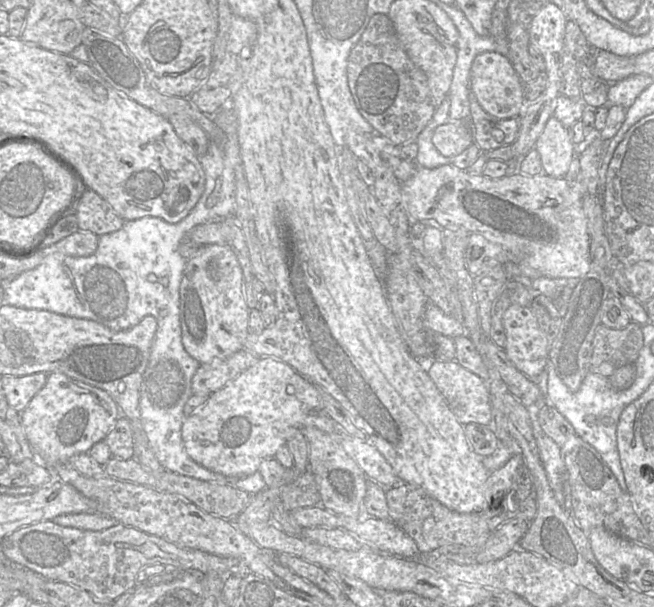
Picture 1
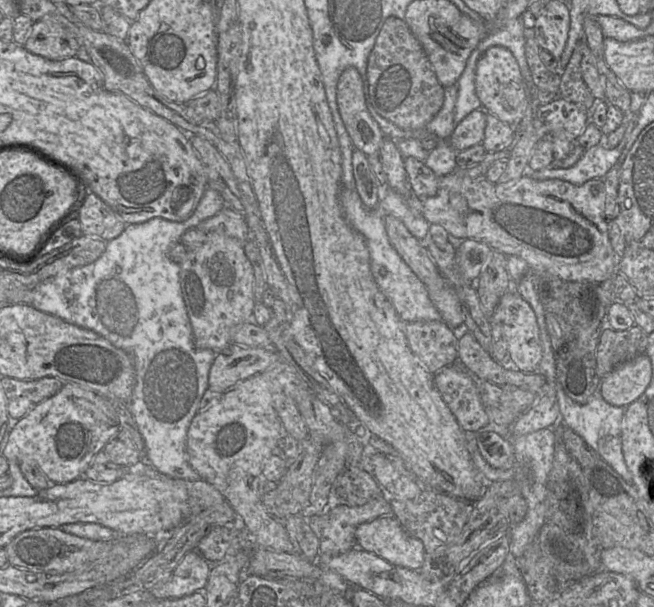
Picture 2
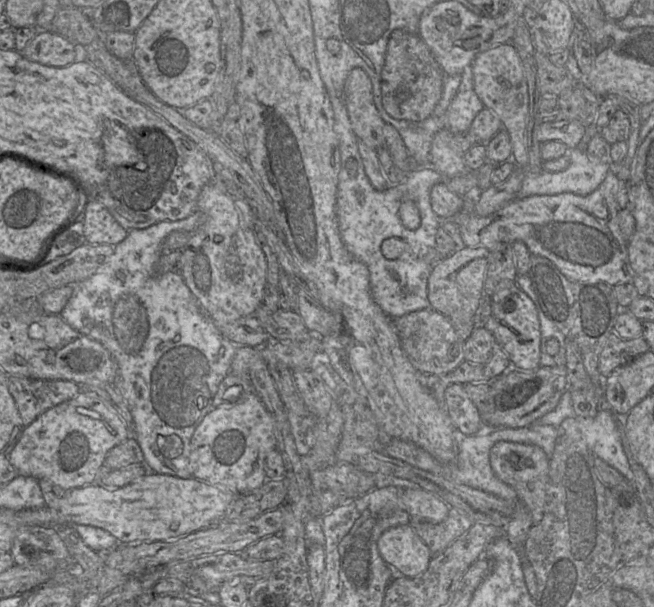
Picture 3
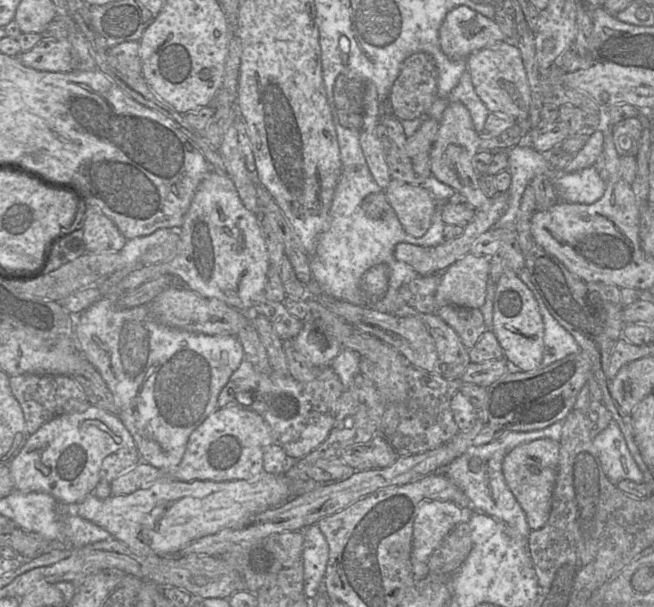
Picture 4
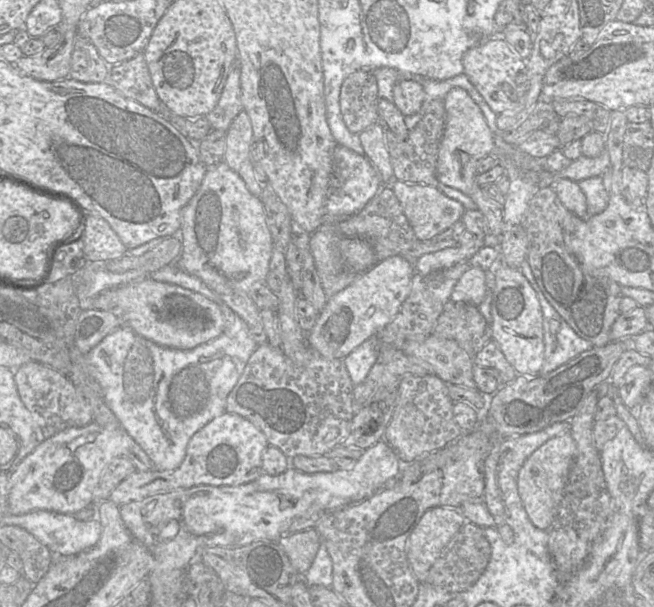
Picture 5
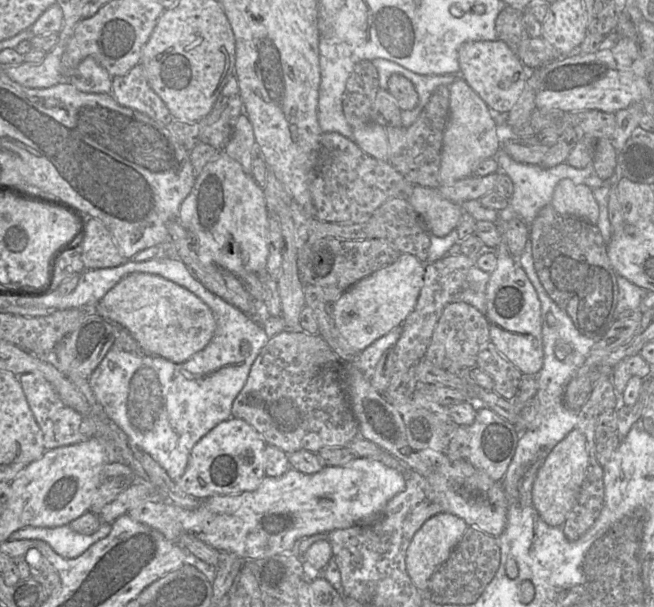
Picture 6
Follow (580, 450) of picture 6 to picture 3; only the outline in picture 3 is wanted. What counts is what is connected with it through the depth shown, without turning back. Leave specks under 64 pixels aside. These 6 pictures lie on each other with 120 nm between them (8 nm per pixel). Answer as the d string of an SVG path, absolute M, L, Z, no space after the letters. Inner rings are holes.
M499 441L491 448L489 460L496 477L513 488L518 499L528 508L533 525L539 523L544 515L549 481L550 459L545 452L531 444Z

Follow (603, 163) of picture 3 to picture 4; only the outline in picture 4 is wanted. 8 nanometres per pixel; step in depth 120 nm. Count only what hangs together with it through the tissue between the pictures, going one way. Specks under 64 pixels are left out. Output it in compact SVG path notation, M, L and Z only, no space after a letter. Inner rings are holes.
M594 166L572 173L562 173L552 179L560 201L592 204L599 200L606 188Z

